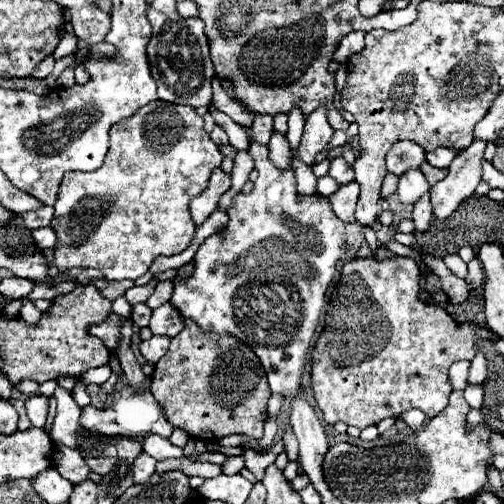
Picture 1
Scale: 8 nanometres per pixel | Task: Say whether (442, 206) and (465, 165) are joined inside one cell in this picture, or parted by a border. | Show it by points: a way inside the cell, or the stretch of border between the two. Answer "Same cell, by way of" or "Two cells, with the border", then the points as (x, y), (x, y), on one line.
Same cell, by way of (444, 207)

